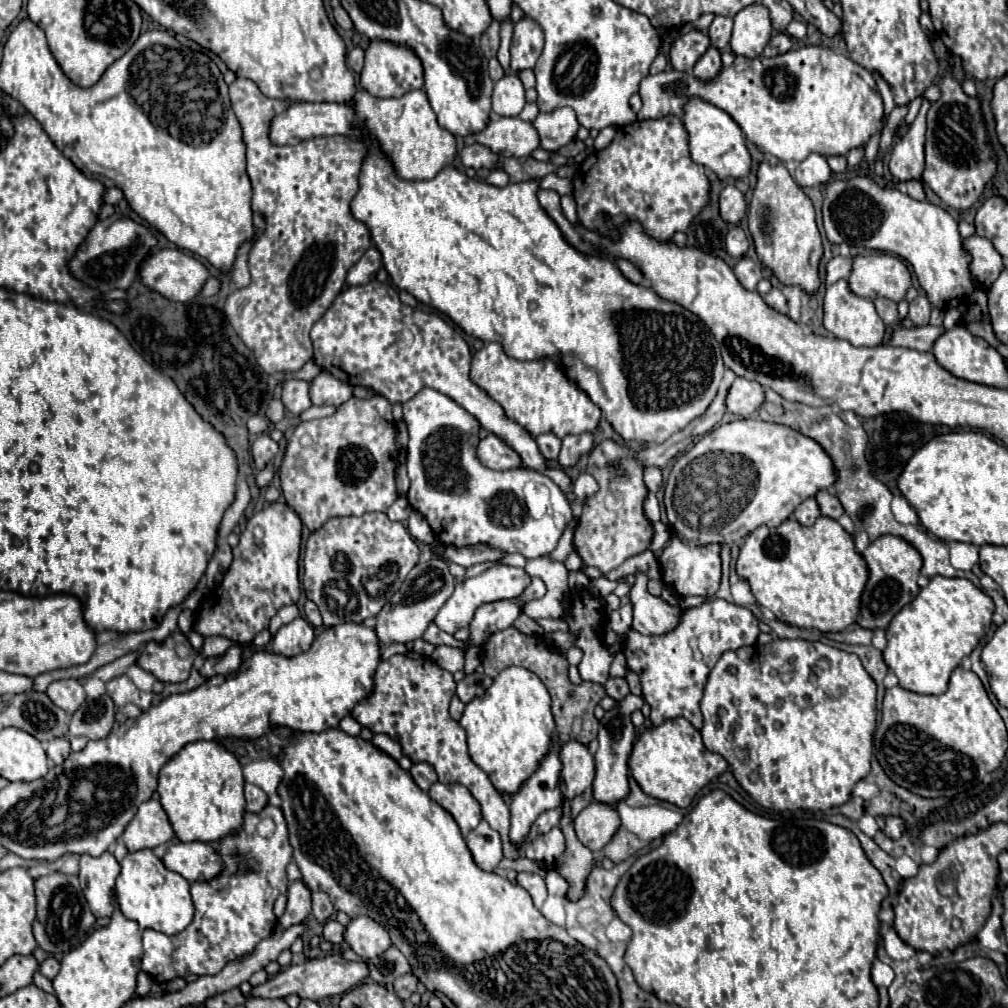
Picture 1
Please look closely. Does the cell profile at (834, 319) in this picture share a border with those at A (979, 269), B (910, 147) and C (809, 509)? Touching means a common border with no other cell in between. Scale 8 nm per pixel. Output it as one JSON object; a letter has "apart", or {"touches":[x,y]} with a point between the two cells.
{"A":"apart","B":"apart","C":"apart"}

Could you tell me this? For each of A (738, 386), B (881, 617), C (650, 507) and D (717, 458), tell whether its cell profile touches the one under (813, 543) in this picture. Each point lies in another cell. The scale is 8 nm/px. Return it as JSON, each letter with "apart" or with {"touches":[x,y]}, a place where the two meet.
{"A":"apart","B":{"touches":[863,587]},"C":"apart","D":{"touches":[765,525]}}

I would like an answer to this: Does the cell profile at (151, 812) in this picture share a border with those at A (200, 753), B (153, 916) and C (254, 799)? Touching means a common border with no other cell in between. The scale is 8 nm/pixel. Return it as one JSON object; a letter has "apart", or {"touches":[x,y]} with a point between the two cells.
{"A":{"touches":[168,818]},"B":{"touches":[140,849]},"C":"apart"}

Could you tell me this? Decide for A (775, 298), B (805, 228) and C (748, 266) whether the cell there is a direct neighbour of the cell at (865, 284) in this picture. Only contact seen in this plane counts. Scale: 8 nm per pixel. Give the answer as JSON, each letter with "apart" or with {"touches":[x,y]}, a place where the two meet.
{"A":"apart","B":"apart","C":"apart"}

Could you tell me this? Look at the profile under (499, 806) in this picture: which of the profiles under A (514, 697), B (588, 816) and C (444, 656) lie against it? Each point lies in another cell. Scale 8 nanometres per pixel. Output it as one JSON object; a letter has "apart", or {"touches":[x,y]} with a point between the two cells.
{"A":{"touches":[474,761]},"B":"apart","C":{"touches":[440,666]}}

